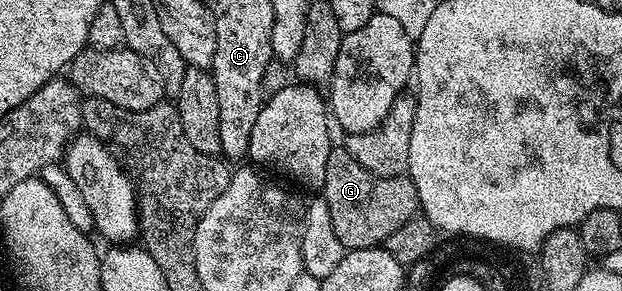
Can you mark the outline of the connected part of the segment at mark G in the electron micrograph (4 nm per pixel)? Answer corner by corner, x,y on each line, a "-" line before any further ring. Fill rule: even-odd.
342,146
330,149
320,192
332,214
332,230
348,250
385,245
388,236
420,212
418,191
409,175
373,176

